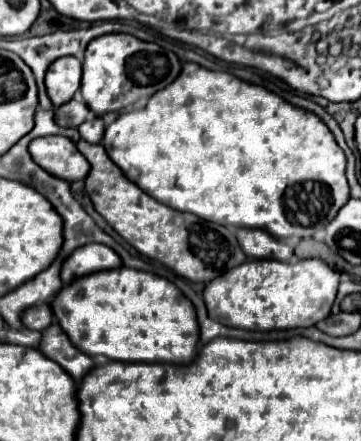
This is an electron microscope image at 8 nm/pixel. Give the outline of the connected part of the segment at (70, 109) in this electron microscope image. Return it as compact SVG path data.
M69 100L67 104L55 108L55 122L63 128L79 128L89 114L89 108L85 102Z

